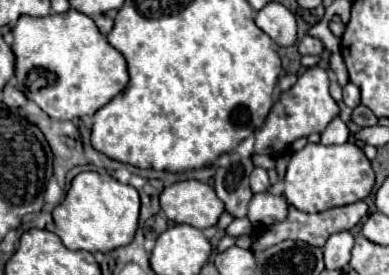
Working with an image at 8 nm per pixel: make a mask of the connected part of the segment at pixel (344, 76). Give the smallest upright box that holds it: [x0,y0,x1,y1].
[330,53,348,87]

